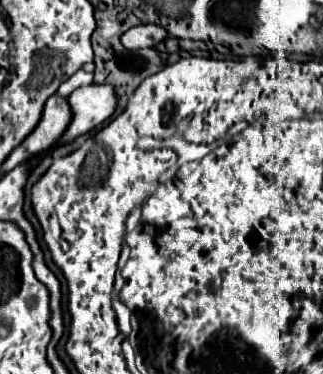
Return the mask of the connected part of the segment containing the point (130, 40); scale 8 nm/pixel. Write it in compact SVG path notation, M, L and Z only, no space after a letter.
M141 24L127 30L121 36L121 42L129 50L139 50L139 48L153 48L155 44L163 42L167 36L169 36L167 30L157 24Z

